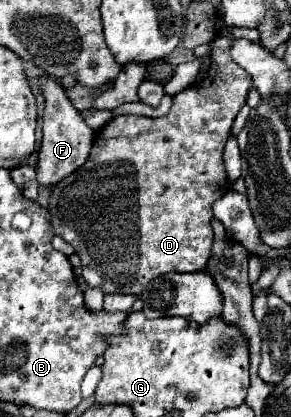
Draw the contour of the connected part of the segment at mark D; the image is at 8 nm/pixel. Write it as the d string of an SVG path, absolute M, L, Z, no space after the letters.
M217 36L213 42L213 54L211 54L211 70L207 74L205 80L185 88L183 92L173 96L173 106L171 110L163 116L163 118L143 118L143 116L115 116L113 120L109 120L95 136L93 148L89 152L87 162L75 170L73 174L69 174L67 178L63 178L59 184L55 184L51 188L51 196L49 196L49 222L53 226L53 232L61 238L65 238L65 242L69 242L75 248L75 254L81 258L81 276L83 280L91 286L91 288L101 288L103 294L141 294L145 290L145 286L155 280L161 274L167 272L199 272L207 266L207 260L211 256L211 244L213 244L213 230L211 230L211 206L215 200L219 200L221 196L227 194L229 190L229 182L227 182L227 172L223 166L223 146L229 138L229 130L233 126L233 120L239 112L239 108L245 104L247 100L247 92L251 88L251 78L249 74L237 66L229 54L229 42L233 42L233 38L223 38Z

